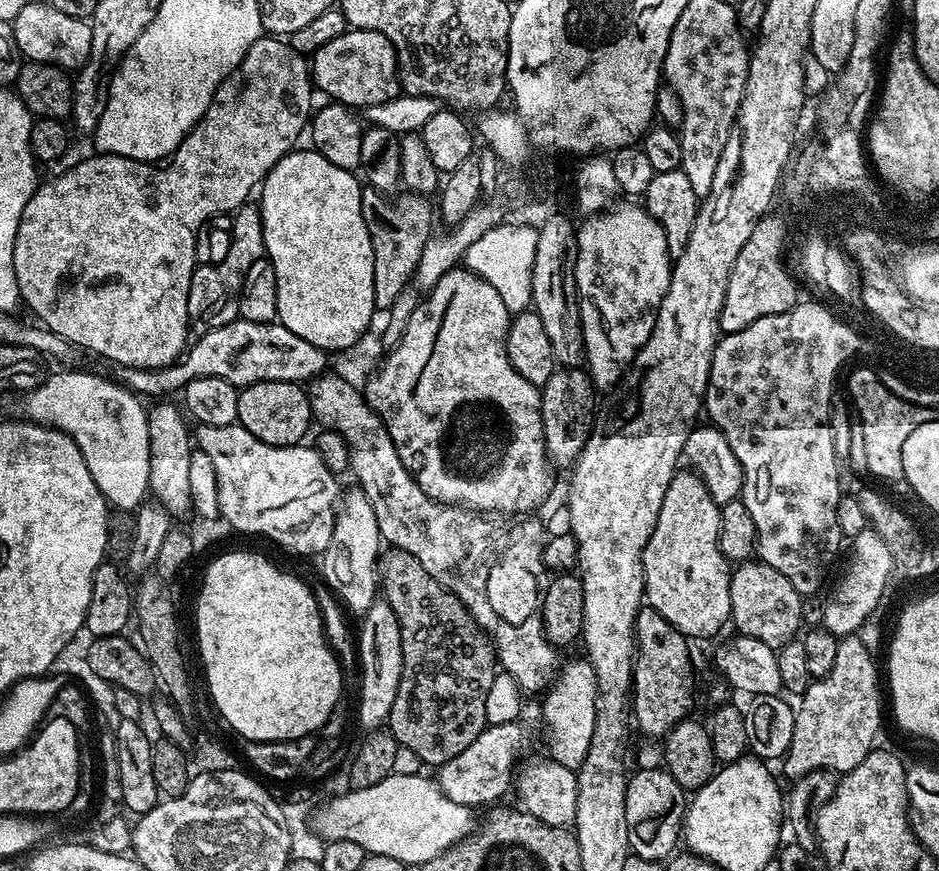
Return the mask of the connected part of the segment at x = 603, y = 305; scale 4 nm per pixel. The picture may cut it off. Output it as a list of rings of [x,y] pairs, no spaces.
[[[639,203],[619,204],[589,215],[576,234],[576,294],[580,302],[580,325],[584,328],[586,364],[588,360],[586,376],[597,389],[615,389],[623,381],[628,365],[652,337],[656,311],[672,281],[673,261],[663,228]]]

